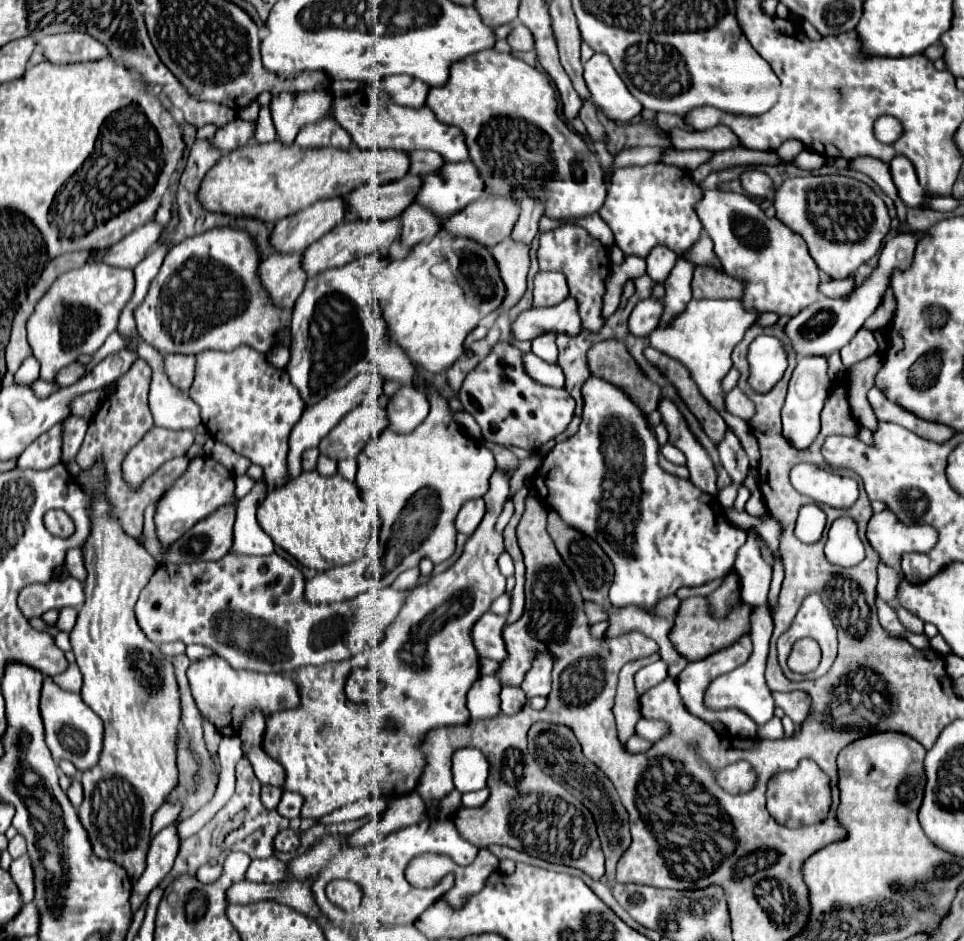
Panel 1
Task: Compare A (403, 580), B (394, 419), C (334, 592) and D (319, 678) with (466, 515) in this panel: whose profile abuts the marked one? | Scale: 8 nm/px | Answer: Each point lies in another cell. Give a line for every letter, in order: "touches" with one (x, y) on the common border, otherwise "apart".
A: apart
B: apart
C: touches (467, 501)
D: touches (483, 516)

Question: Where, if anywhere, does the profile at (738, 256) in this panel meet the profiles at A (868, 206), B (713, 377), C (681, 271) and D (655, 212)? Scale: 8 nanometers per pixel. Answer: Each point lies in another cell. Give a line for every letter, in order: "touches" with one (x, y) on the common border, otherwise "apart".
A: touches (803, 241)
B: touches (745, 308)
C: apart
D: touches (697, 212)

